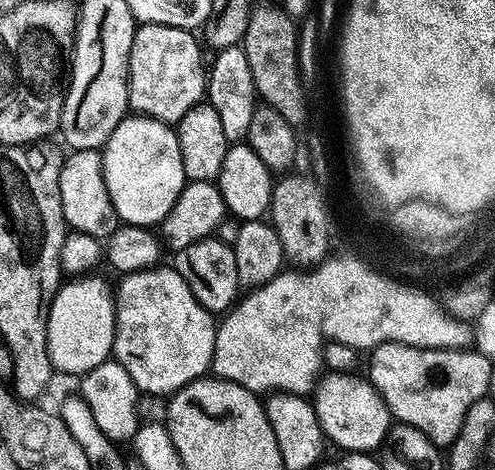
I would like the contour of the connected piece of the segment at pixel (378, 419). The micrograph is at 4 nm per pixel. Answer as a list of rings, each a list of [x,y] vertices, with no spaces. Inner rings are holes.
[[[335,372],[319,382],[313,398],[315,413],[321,422],[324,435],[344,453],[374,453],[384,447],[388,433],[393,427],[391,411],[381,394],[371,385],[370,379],[350,376],[347,372]]]

